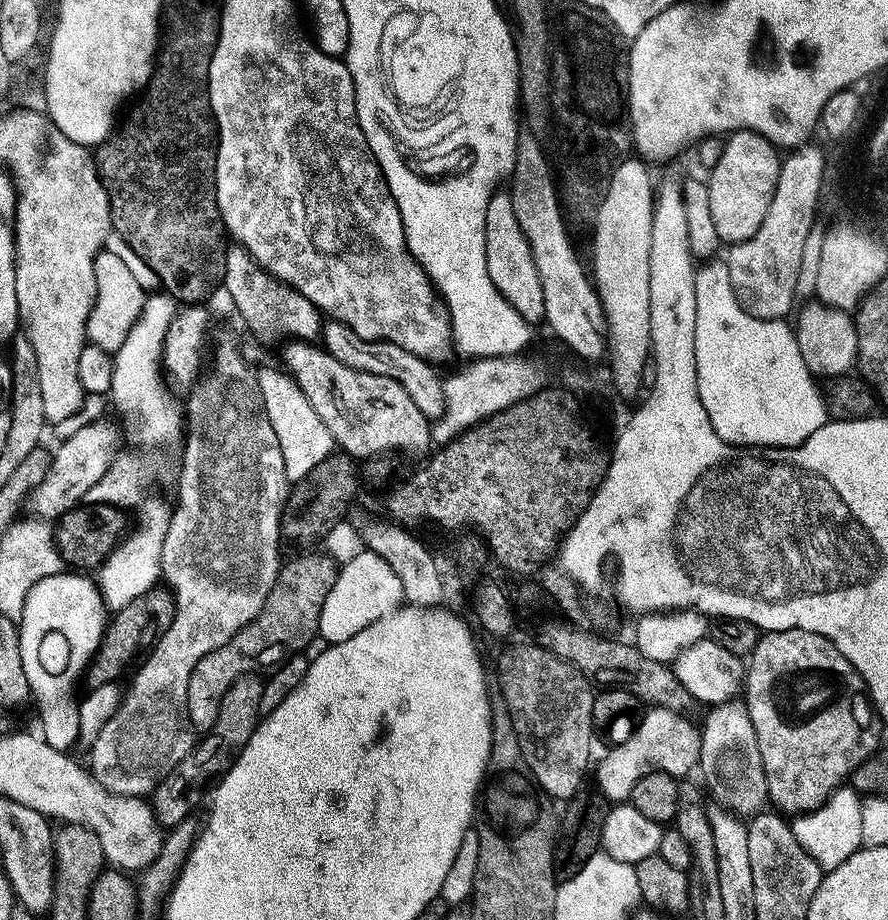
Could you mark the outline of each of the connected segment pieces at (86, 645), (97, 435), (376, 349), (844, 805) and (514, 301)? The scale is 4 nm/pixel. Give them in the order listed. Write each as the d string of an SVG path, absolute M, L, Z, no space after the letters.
M61 570L58 574L42 578L42 582L38 582L30 590L24 603L24 613L18 622L22 670L26 670L26 682L31 695L40 696L40 704L44 707L42 738L59 752L68 752L71 744L80 740L80 710L78 700L71 696L72 683L79 676L81 679L82 673L91 664L92 655L98 650L106 627L106 605L97 581L87 580L84 576L87 575Z
M96 420L93 424L78 429L69 440L61 442L57 452L51 453L52 465L46 470L42 482L38 482L35 490L28 495L27 511L32 511L29 513L35 514L39 519L51 521L76 507L87 497L94 482L98 482L102 474L106 474L106 470L118 455L116 447L119 444L120 436L108 420Z
M329 319L323 325L322 337L323 347L337 356L343 364L349 364L352 368L357 368L363 372L373 372L379 377L393 378L398 382L413 399L414 404L427 416L436 416L441 413L444 406L441 381L431 372L433 365L424 359L418 358L417 355L409 352L402 352L398 346L385 344L383 342L373 342L358 338L354 330L350 330L342 322Z
M842 786L836 789L818 808L797 815L791 821L790 825L796 840L824 872L837 869L846 858L859 851L863 845L861 803L861 795L855 788Z
M497 191L488 203L486 210L486 262L490 282L502 294L505 302L519 314L525 322L544 320L544 299L542 298L542 282L538 278L538 266L534 266L534 254L530 254L530 246L526 242L526 234L522 234L522 226L518 226L518 218L514 218L512 197L507 191Z

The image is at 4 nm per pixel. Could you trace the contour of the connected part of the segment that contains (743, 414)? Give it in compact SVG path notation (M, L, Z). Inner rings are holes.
M723 259L712 260L695 269L694 358L696 389L712 428L728 444L749 448L799 448L810 434L829 423L825 397L816 389L817 381L804 365L796 333L784 320L763 320L751 316L738 302Z

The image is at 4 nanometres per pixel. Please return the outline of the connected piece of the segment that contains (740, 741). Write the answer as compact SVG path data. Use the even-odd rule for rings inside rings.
M733 698L725 704L711 705L707 712L708 717L700 728L699 771L704 771L704 780L719 807L737 817L751 818L769 803L769 797L762 754L758 750L758 734L754 734L747 703Z

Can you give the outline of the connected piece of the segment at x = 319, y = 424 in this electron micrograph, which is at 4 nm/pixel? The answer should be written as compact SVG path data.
M264 368L261 372L257 371L255 377L260 386L260 394L264 398L264 409L268 415L268 421L270 426L274 426L274 434L278 438L284 455L286 474L289 481L295 482L305 478L306 474L318 465L318 462L322 462L334 452L334 441L322 418L318 418L314 409L308 406L308 401L298 394L296 381L291 375L277 368Z

